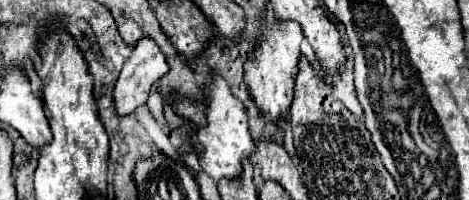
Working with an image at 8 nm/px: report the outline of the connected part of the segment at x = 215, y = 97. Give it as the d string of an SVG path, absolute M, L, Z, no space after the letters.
M214 77L212 89L206 89L206 103L208 103L208 125L202 127L194 143L202 145L204 151L198 155L200 167L204 173L208 173L216 183L222 177L228 179L238 179L242 175L242 161L250 159L254 155L254 141L248 131L248 119L246 119L246 109L244 105L230 93L226 81L222 77Z

